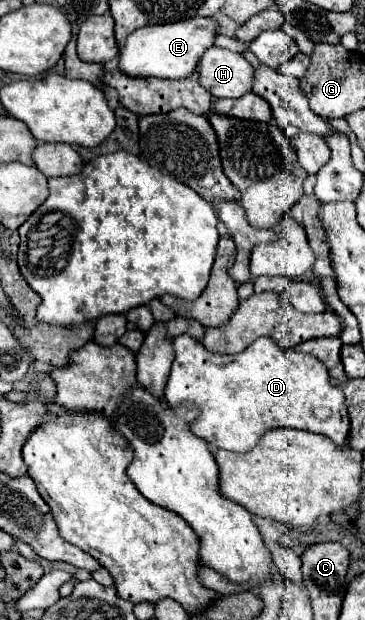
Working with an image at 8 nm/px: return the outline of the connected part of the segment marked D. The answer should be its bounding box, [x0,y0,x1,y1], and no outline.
[164,333,348,453]

